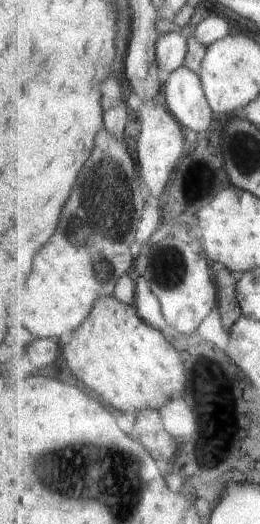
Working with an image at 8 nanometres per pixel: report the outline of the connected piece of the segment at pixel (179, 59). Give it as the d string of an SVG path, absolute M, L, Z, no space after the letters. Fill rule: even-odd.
M179 32L165 33L160 38L157 56L160 68L170 74L185 66L189 52L189 39Z

